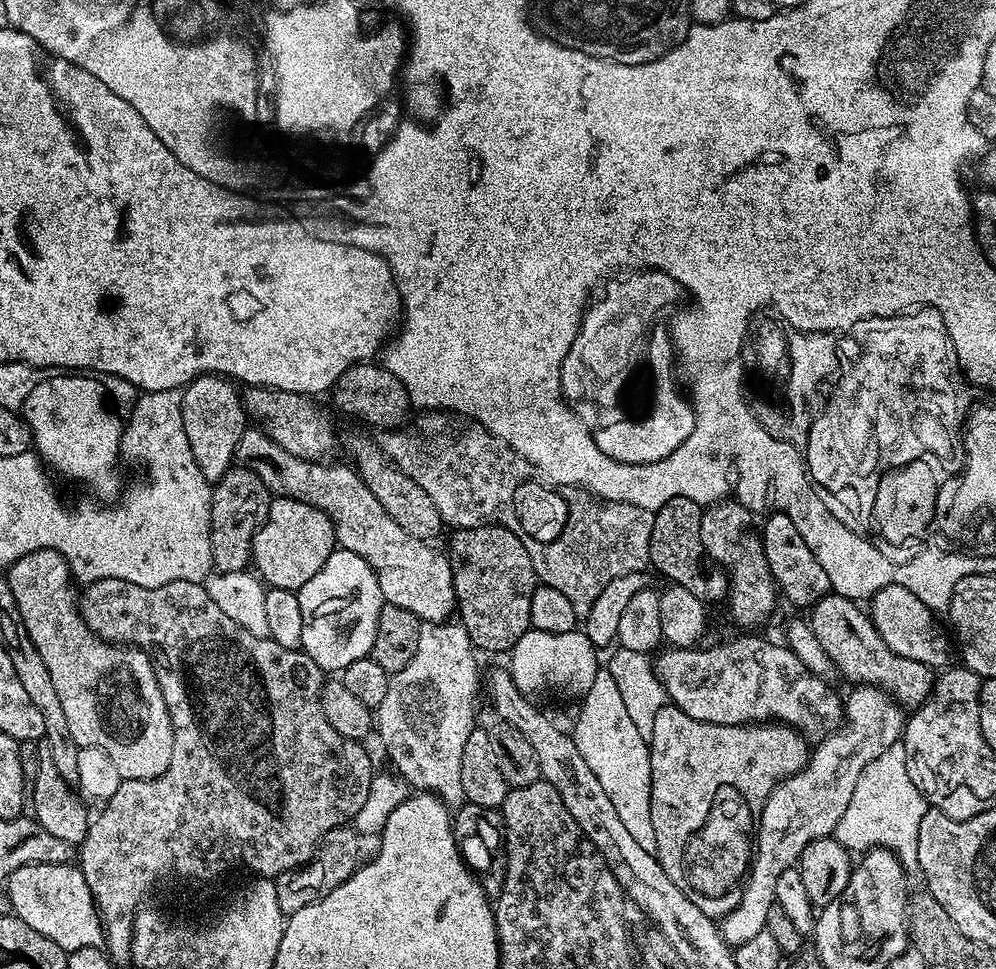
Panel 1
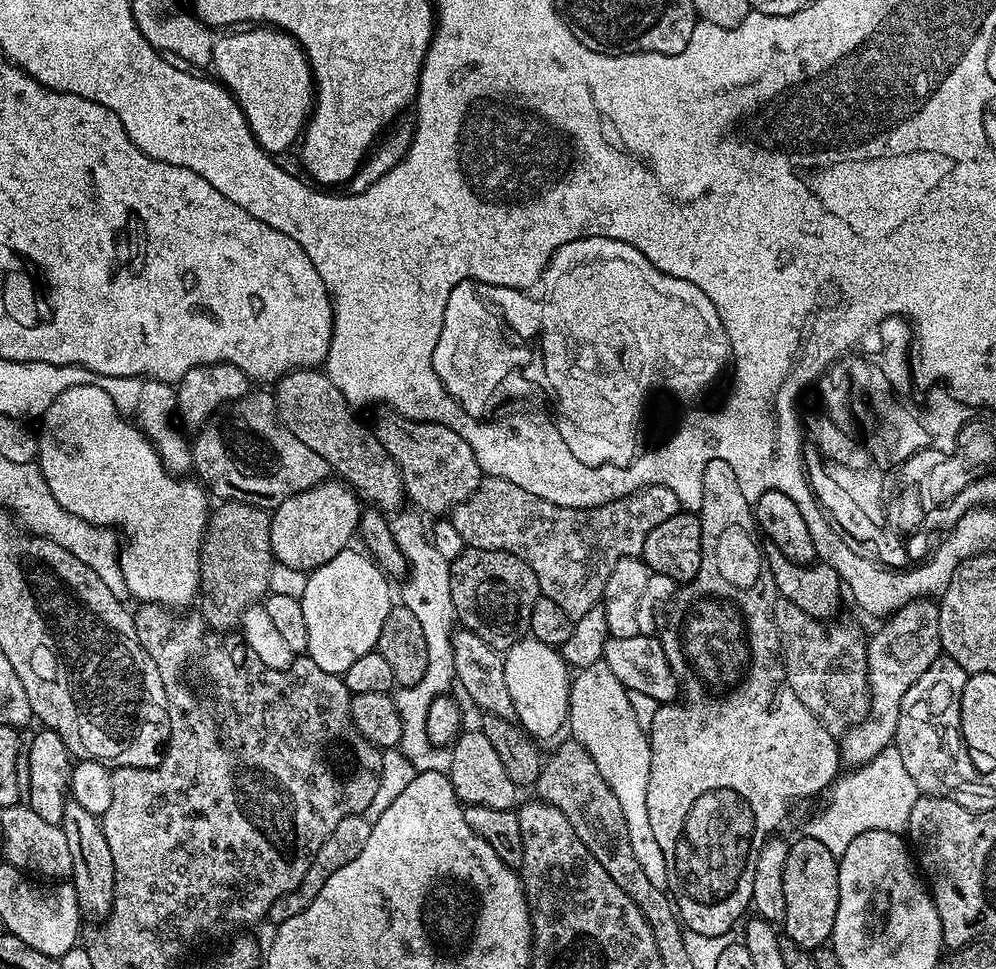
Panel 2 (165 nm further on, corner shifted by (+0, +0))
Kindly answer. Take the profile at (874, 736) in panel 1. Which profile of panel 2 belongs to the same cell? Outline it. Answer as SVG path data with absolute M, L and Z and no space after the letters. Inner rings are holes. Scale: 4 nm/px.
M929 597L912 601L885 619L885 624L875 635L869 637L867 646L868 689L871 692L871 704L868 707L867 718L845 732L840 740L840 754L843 763L852 764L857 768L868 764L882 750L894 741L898 728L898 717L901 713L902 698L914 684L930 668L932 662L942 654L940 636L940 607Z

